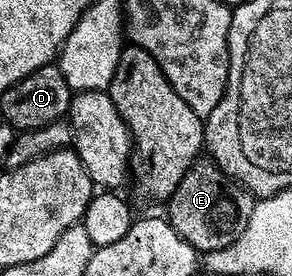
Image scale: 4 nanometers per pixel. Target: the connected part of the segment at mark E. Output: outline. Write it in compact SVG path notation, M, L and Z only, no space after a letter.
M200 157L187 170L185 177L181 177L181 185L177 185L171 198L166 200L165 218L180 237L195 247L196 252L204 253L232 245L244 232L255 202L246 187L231 179L210 158Z

